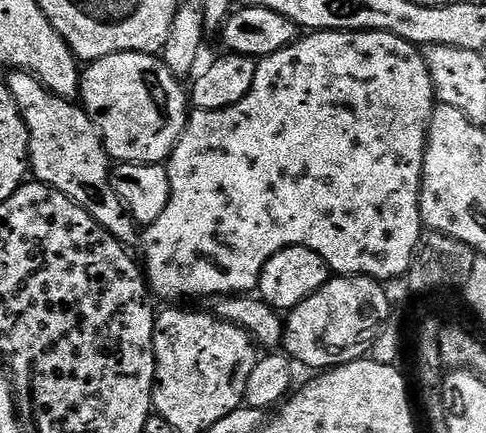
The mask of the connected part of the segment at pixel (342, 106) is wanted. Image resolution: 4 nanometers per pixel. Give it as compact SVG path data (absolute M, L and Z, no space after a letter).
M314 32L302 35L290 48L264 57L258 63L253 89L235 106L223 110L190 111L189 122L179 138L175 150L169 155L167 167L171 182L171 198L163 214L143 232L145 260L143 275L154 297L162 296L165 302L181 302L188 296L224 298L254 291L266 262L284 248L315 250L329 267L330 273L339 276L372 276L374 280L390 282L396 276L408 273L417 244L421 241L421 179L425 147L429 141L429 119L433 117L435 93L433 79L422 49L408 44L390 32Z

